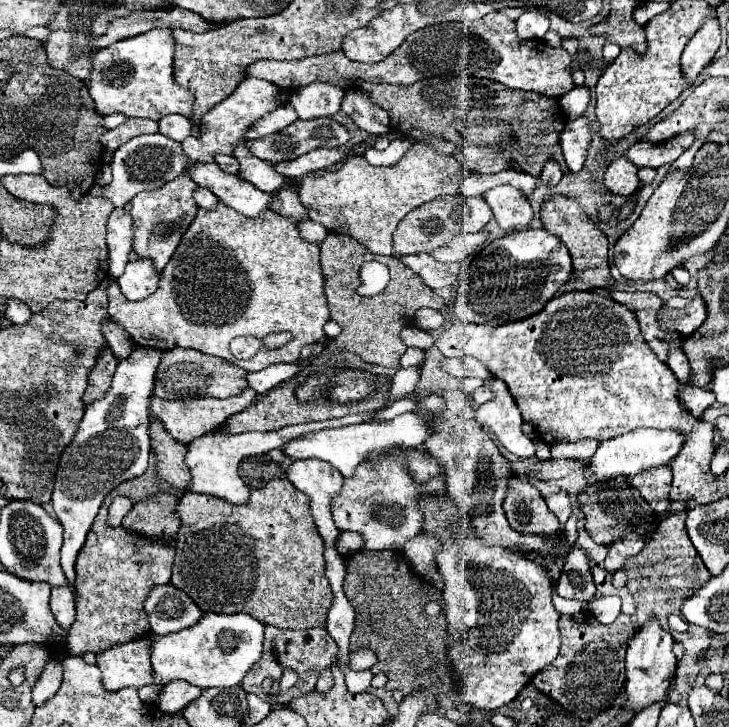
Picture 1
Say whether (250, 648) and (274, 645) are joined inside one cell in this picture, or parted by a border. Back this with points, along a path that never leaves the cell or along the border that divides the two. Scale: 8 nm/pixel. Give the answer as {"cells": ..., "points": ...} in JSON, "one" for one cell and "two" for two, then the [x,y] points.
{"cells":"two","points":[[241,685],[245,674],[251,669],[251,666],[254,666],[255,662],[261,659],[264,644],[264,625]]}

